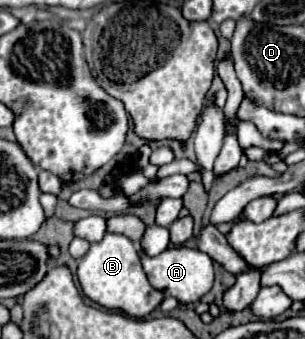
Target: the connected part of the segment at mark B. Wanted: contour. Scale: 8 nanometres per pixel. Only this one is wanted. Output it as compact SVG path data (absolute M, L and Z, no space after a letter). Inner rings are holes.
M105 234L103 240L93 242L87 254L79 260L77 266L77 278L81 284L81 290L87 298L93 302L109 308L109 310L123 310L125 314L133 318L145 318L149 312L153 312L161 300L165 298L163 292L155 290L141 266L139 252L135 250L135 244L123 236L123 234Z

